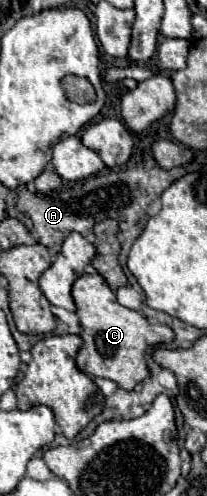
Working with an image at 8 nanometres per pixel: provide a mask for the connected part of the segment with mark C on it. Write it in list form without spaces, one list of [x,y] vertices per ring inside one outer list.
[[[83,274],[73,284],[73,300],[83,328],[83,346],[77,354],[77,366],[89,376],[109,378],[123,390],[133,390],[139,382],[149,378],[145,352],[155,344],[167,344],[175,332],[165,324],[149,324],[147,318],[135,310],[121,306],[99,274]]]

